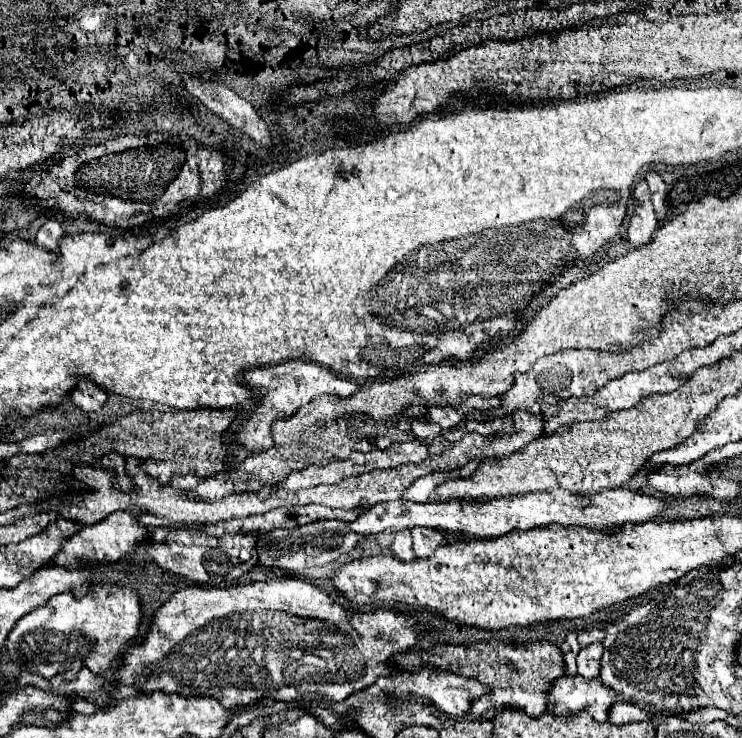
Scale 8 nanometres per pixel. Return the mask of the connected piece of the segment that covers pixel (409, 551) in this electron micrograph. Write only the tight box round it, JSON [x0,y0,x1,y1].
[393,529,415,563]

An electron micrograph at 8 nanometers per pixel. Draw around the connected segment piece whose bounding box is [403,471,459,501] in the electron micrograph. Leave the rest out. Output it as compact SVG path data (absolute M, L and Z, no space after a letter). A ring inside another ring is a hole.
M435 471L431 475L419 477L417 481L413 481L405 491L403 491L403 501L413 499L413 501L429 501L433 499L433 489L447 481L447 479L455 479L459 477L459 471Z

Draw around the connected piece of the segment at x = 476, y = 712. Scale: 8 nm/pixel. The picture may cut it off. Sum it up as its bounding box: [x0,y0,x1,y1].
[469,695,497,721]

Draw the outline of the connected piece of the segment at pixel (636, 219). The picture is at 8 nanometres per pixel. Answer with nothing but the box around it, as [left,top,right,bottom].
[629,181,657,249]

